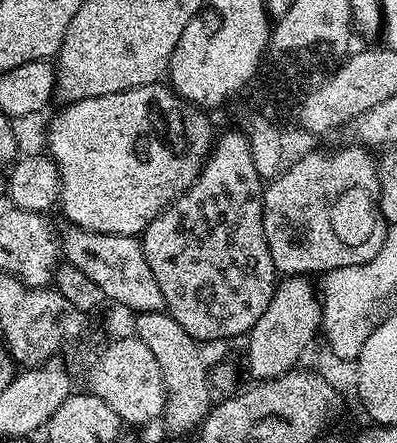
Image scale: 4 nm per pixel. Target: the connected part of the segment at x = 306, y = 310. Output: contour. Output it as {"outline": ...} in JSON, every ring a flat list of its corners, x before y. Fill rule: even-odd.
{"outline":[[288,276,278,282,266,312,247,336,247,369,254,382,277,379,294,370,315,335,320,332,322,311,318,292,306,276]]}

